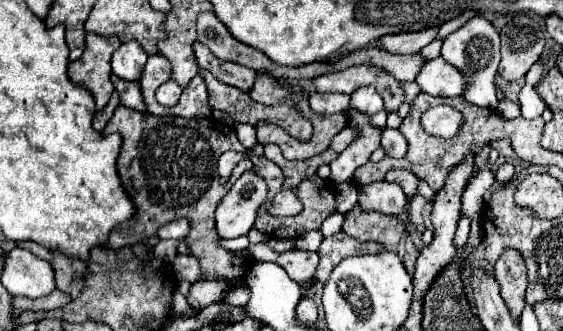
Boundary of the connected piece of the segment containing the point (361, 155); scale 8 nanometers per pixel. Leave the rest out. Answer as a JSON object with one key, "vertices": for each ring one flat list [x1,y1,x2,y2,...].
{"vertices":[[348,109,346,117,348,117,348,127,354,127,356,131,356,139,330,163,332,169,330,179,338,185,350,181,354,171,360,165,368,163,370,155,380,147,382,139,382,129,370,123,370,115,358,113,356,109]]}

